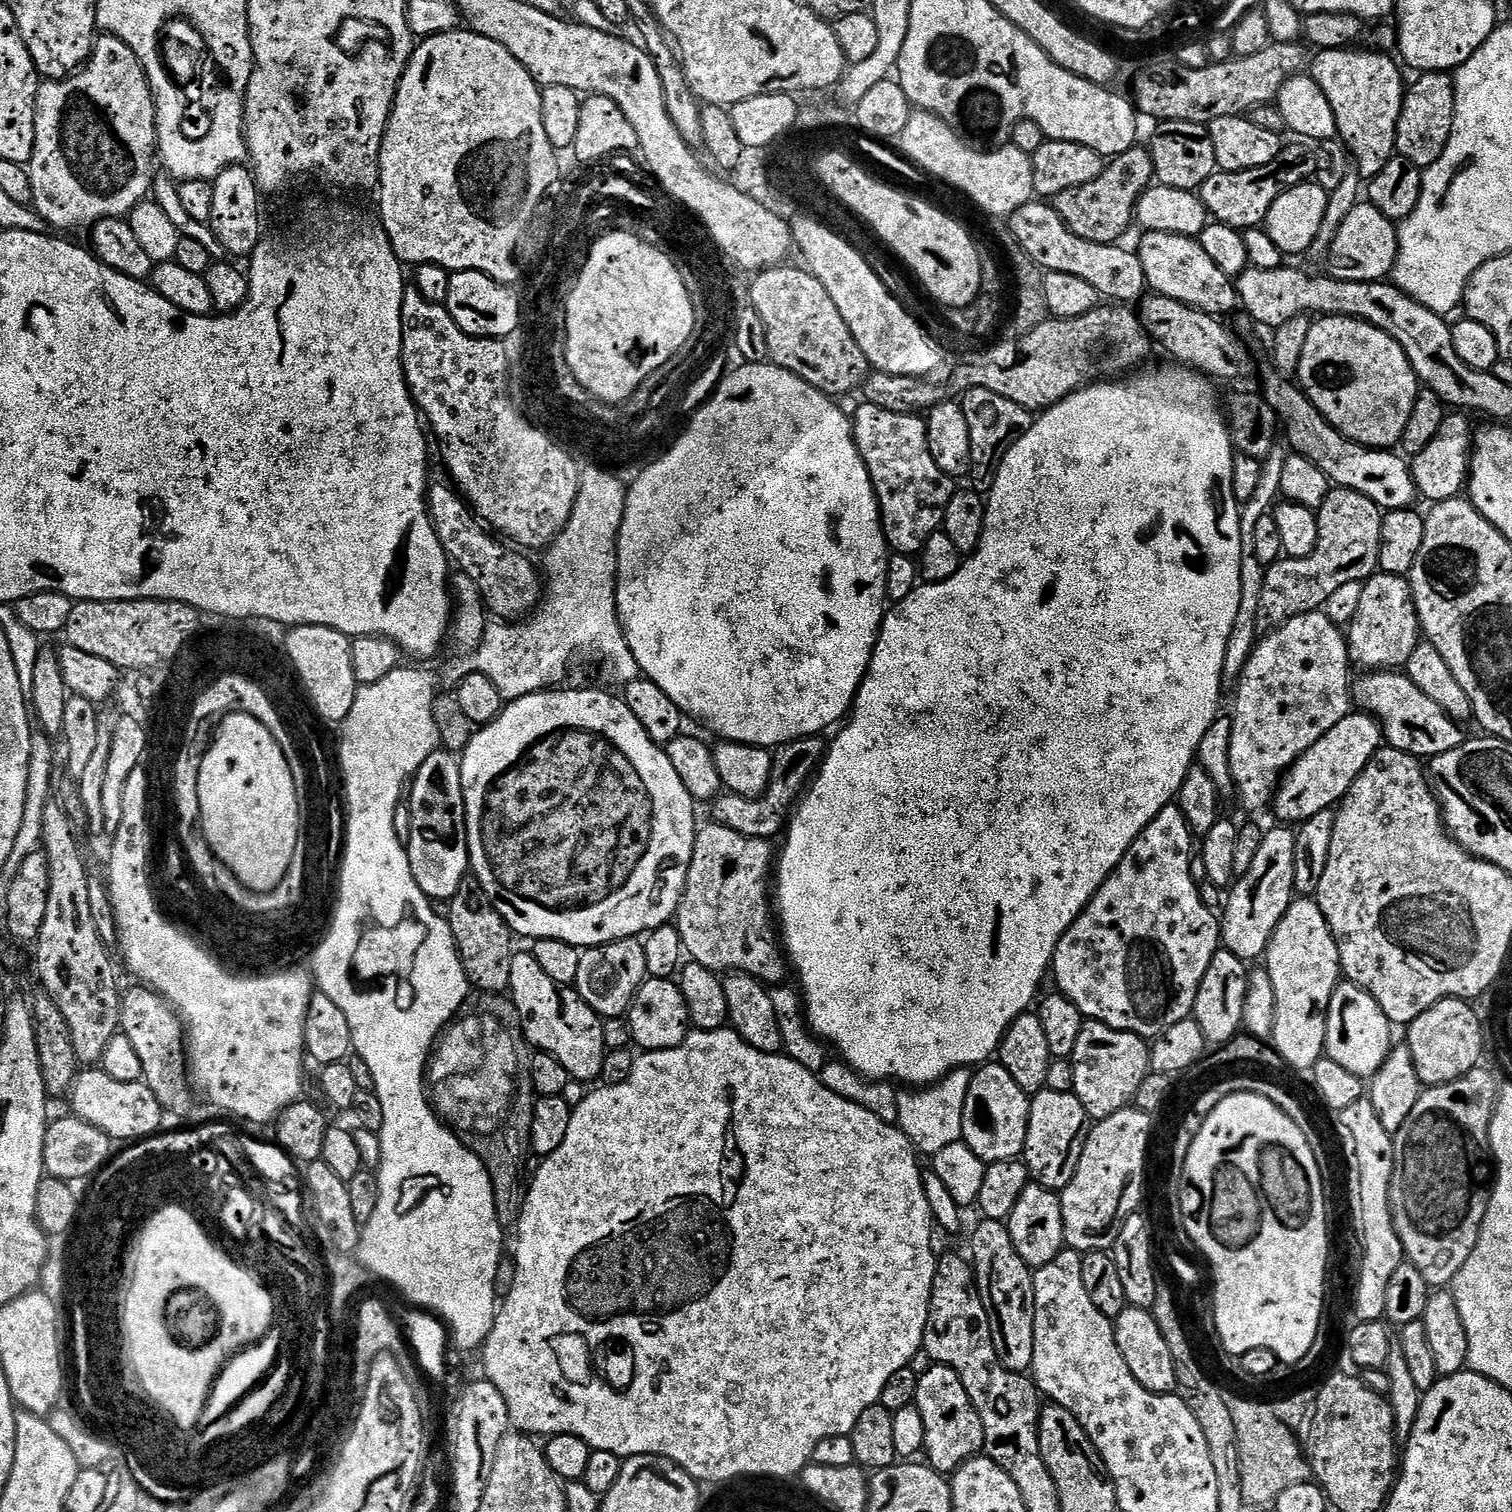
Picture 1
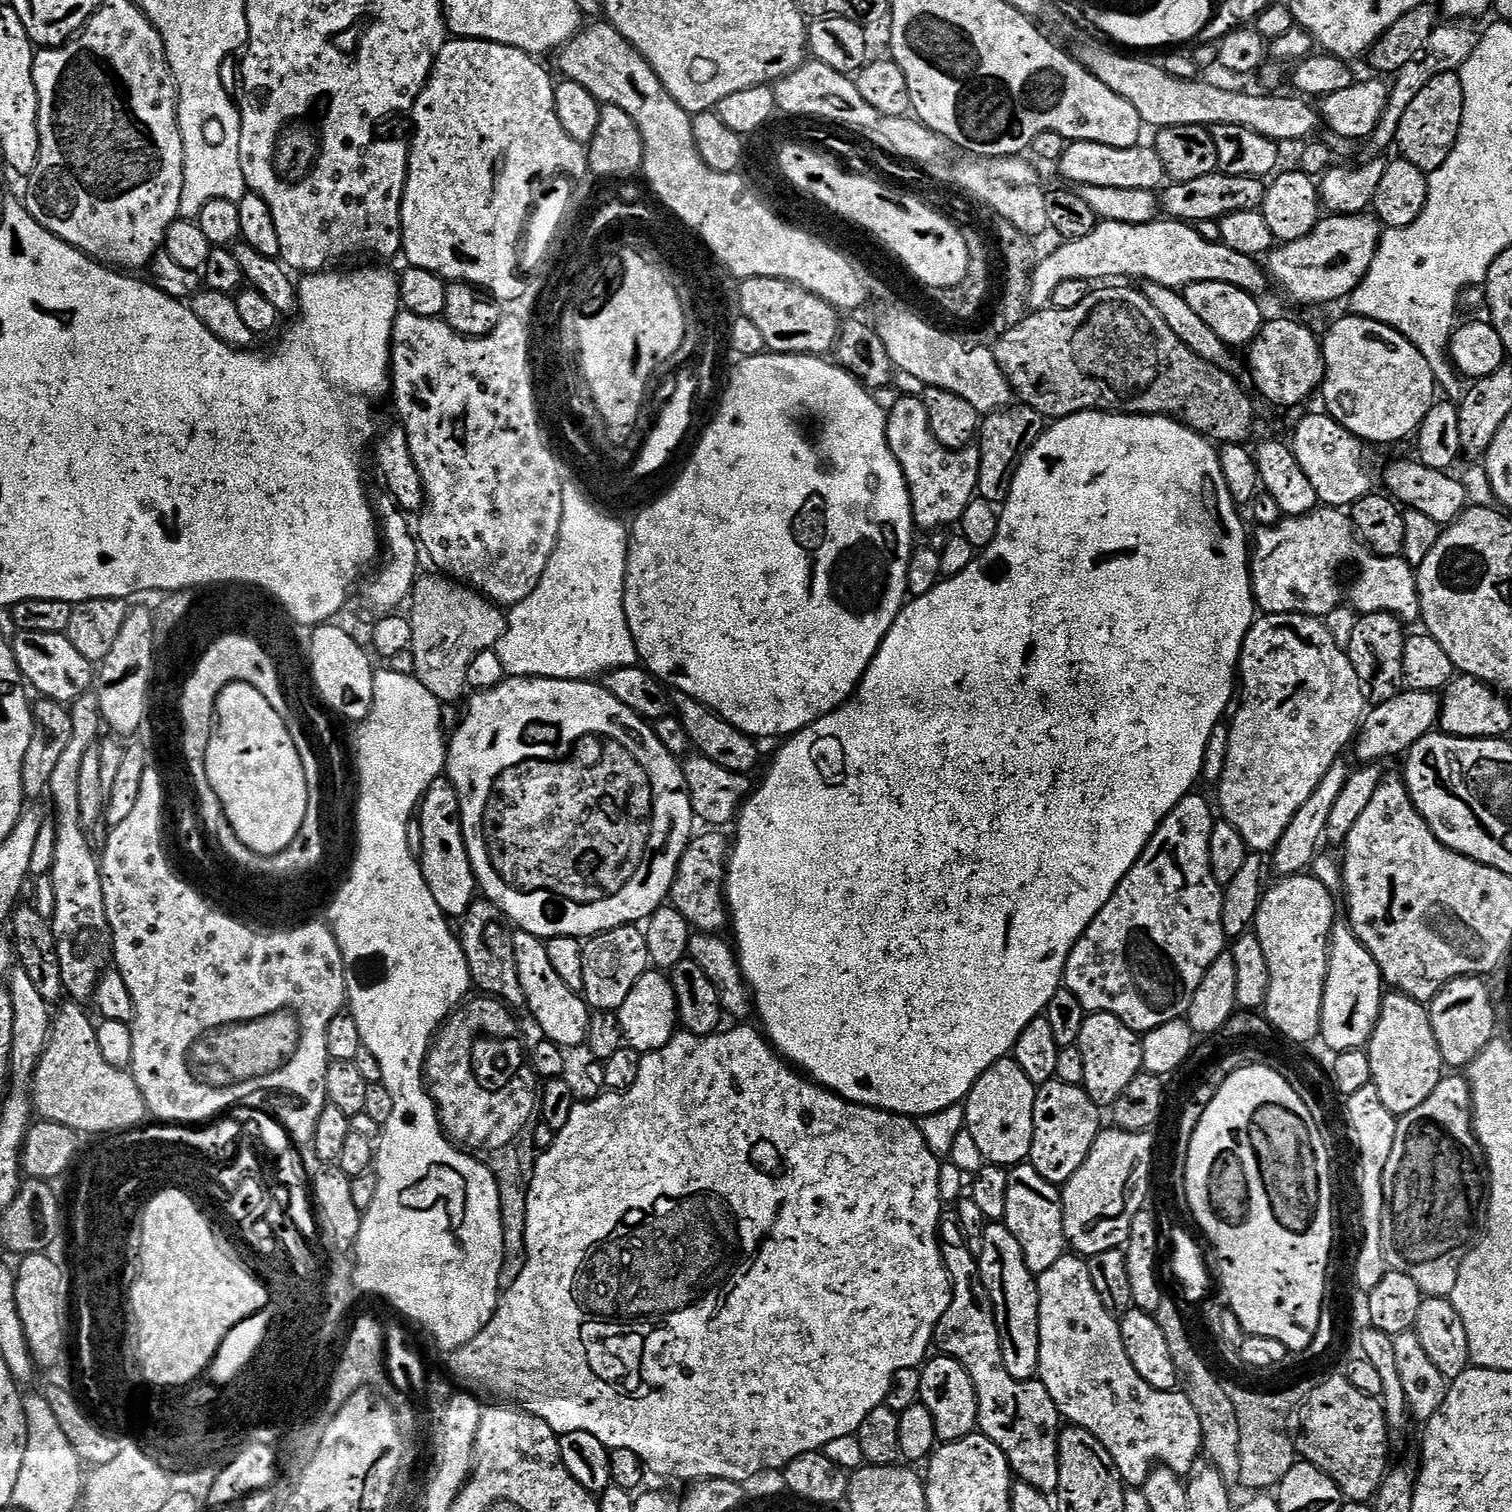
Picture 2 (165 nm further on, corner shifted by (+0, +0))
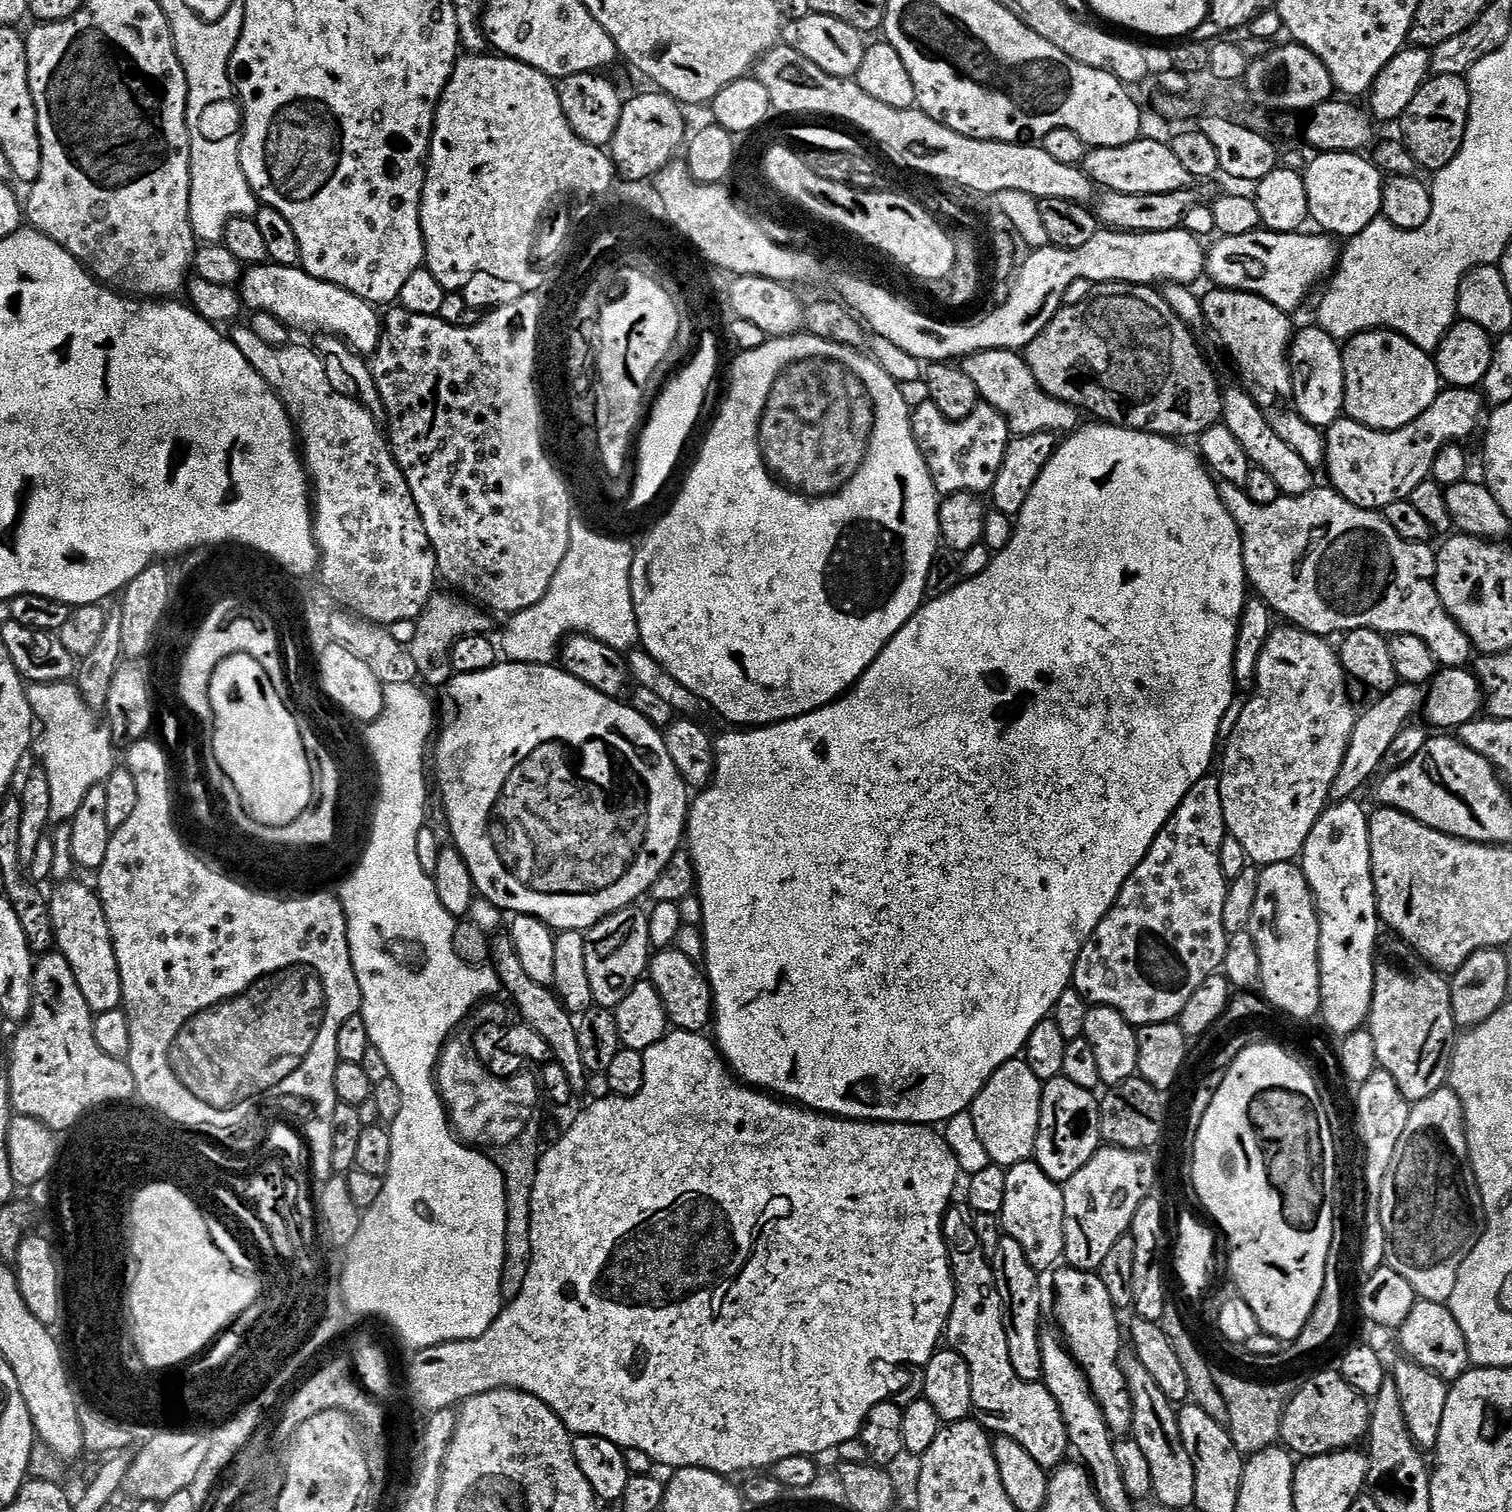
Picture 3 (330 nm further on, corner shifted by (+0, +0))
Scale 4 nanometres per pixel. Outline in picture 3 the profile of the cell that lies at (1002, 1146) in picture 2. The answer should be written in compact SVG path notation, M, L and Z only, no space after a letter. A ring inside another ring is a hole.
M1023 1058L1007 1060L986 1082L986 1086L974 1098L970 1113L973 1116L975 1129L978 1130L978 1136L986 1148L986 1154L989 1155L991 1163L999 1164L1001 1168L1007 1170L1013 1168L1015 1164L1021 1164L1035 1157L1043 1097L1044 1084L1038 1078L1038 1074L1034 1074L1034 1070L1030 1070L1028 1061Z

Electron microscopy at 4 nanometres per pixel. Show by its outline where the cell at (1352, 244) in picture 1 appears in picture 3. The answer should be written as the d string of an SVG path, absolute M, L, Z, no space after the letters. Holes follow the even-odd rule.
M1257 230L1238 236L1220 236L1217 244L1206 252L1207 279L1212 279L1217 288L1249 292L1266 298L1266 302L1274 302L1278 310L1295 313L1295 308L1311 294L1312 287L1323 285L1338 267L1337 241L1331 235L1304 235L1303 231Z

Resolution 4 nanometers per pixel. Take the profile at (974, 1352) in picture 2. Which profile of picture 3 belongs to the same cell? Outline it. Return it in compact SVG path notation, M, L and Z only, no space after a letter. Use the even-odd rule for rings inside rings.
M949 1219L946 1228L952 1275L956 1278L956 1297L952 1316L948 1319L946 1340L952 1343L949 1345L970 1370L975 1415L989 1433L1008 1436L1018 1442L1018 1446L1022 1446L1022 1450L1026 1450L1038 1466L1053 1470L1070 1452L1068 1431L1058 1410L1058 1402L1054 1402L1050 1390L1043 1383L1028 1384L1014 1374L1014 1366L1010 1363L1010 1342L1006 1342L1004 1303L996 1289L996 1275L992 1272L989 1257L980 1247L975 1227L964 1228L962 1221Z

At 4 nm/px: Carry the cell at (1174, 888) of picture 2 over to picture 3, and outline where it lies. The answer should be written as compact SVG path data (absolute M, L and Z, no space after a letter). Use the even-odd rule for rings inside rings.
M1203 776L1176 807L1176 813L1154 838L1146 858L1130 874L1111 910L1102 918L1094 934L1080 951L1072 971L1071 987L1089 1005L1113 1008L1133 1026L1166 1024L1182 1014L1194 990L1206 978L1221 971L1228 935L1222 926L1222 906L1230 881L1222 874L1220 851L1226 835L1222 814L1220 777Z

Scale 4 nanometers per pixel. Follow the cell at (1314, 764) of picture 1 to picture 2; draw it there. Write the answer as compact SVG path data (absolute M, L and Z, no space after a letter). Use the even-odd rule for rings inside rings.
M1401 690L1390 702L1375 705L1365 715L1359 732L1354 737L1354 749L1360 762L1385 762L1391 756L1403 757L1429 732L1440 719L1441 697L1434 692Z

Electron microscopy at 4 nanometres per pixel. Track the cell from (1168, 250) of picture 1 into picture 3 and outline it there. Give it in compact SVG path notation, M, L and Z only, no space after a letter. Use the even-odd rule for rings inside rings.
M1213 287L1212 292L1203 293L1204 320L1216 331L1226 351L1248 380L1253 380L1264 392L1272 396L1292 395L1292 367L1288 361L1288 349L1292 346L1293 317L1278 310L1274 302L1249 292L1235 292L1229 288Z

